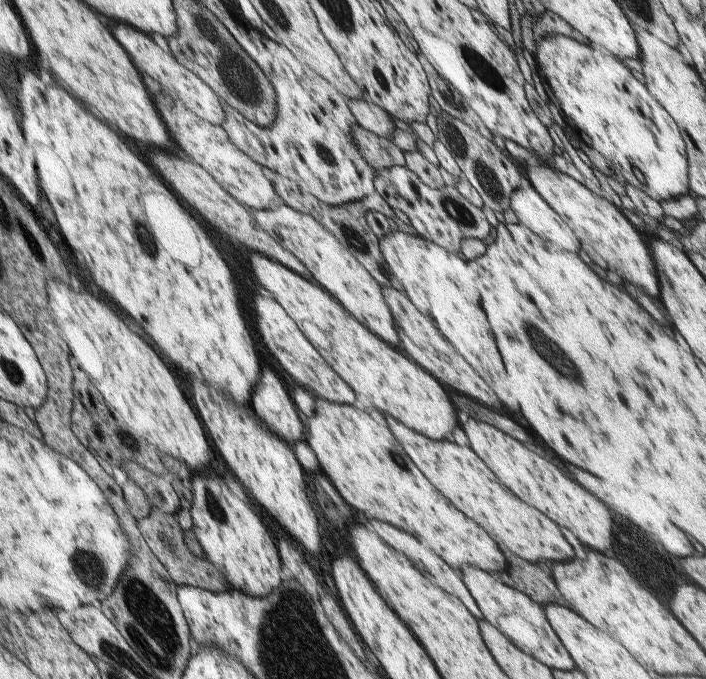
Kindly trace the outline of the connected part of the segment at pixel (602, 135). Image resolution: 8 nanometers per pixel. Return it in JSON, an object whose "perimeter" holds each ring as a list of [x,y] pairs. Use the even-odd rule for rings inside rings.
{"perimeter":[[[551,34],[535,40],[535,68],[559,124],[573,130],[583,148],[595,150],[607,166],[619,170],[627,184],[655,202],[687,196],[689,160],[681,132],[669,112],[637,82],[619,60],[603,56],[571,38]]]}

